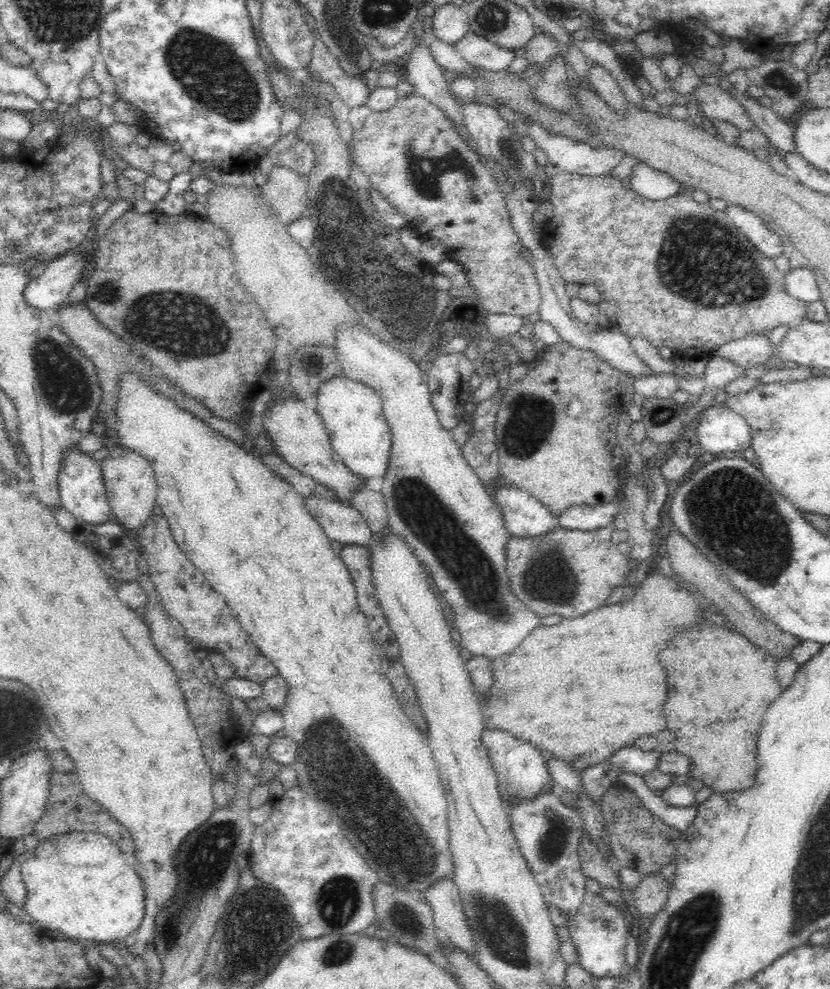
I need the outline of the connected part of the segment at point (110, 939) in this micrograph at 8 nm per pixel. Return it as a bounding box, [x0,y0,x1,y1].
[21,832,144,945]

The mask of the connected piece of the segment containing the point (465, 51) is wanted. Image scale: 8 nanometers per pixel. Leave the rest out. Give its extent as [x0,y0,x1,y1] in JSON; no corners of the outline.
[454,31,514,71]

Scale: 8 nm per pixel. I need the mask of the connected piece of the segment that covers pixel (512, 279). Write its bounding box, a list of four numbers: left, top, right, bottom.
[348,92,541,317]

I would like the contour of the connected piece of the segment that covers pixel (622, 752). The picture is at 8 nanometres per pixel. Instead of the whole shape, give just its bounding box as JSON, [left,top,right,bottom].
[607,746,660,775]

